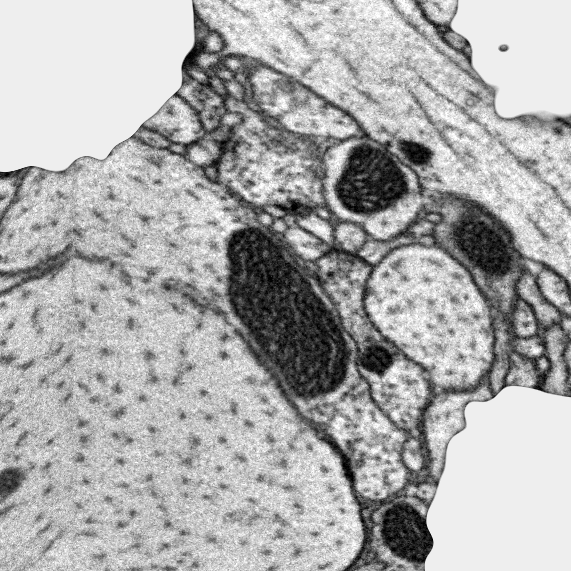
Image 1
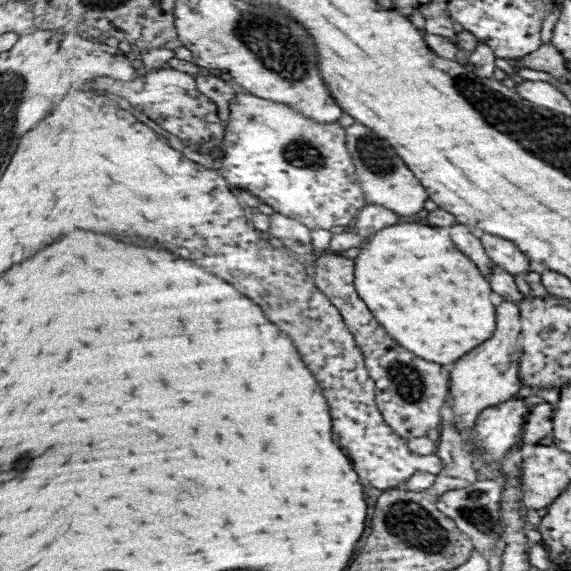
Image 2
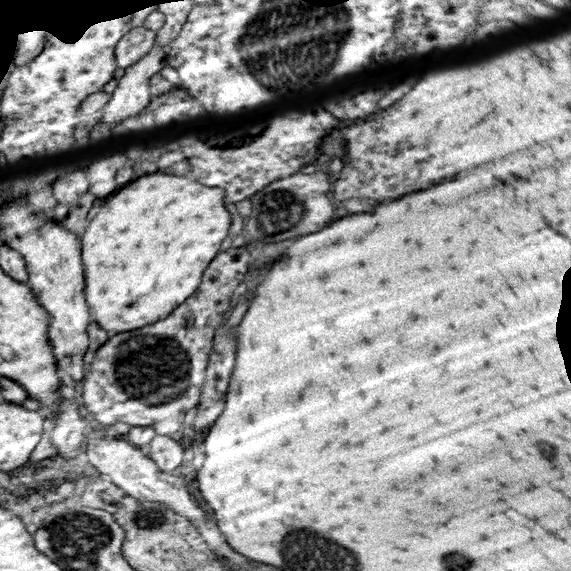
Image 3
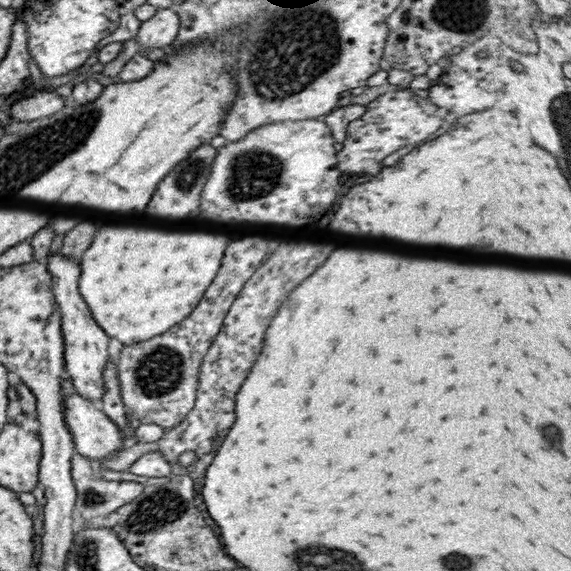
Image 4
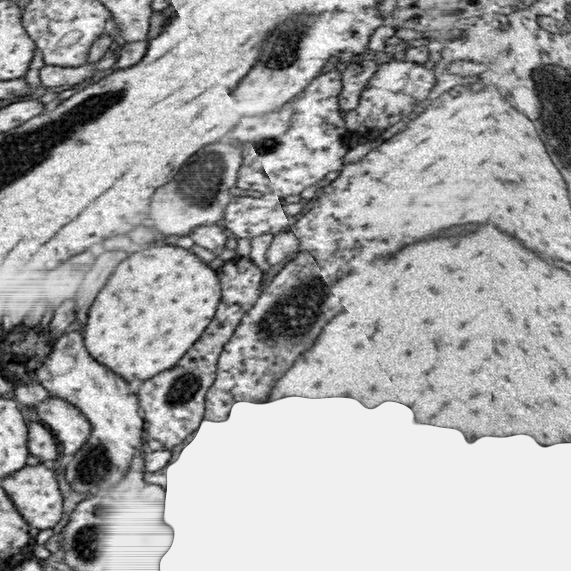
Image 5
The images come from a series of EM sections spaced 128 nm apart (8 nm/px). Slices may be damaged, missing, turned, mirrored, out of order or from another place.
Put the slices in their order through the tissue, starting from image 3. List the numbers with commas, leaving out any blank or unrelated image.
3, 4, 2, 5, 1

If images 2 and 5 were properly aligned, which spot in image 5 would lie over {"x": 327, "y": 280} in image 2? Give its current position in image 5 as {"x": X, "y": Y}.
{"x": 249, "y": 293}

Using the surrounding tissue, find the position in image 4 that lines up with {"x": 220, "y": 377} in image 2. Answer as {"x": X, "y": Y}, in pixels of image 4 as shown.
{"x": 355, "y": 347}

